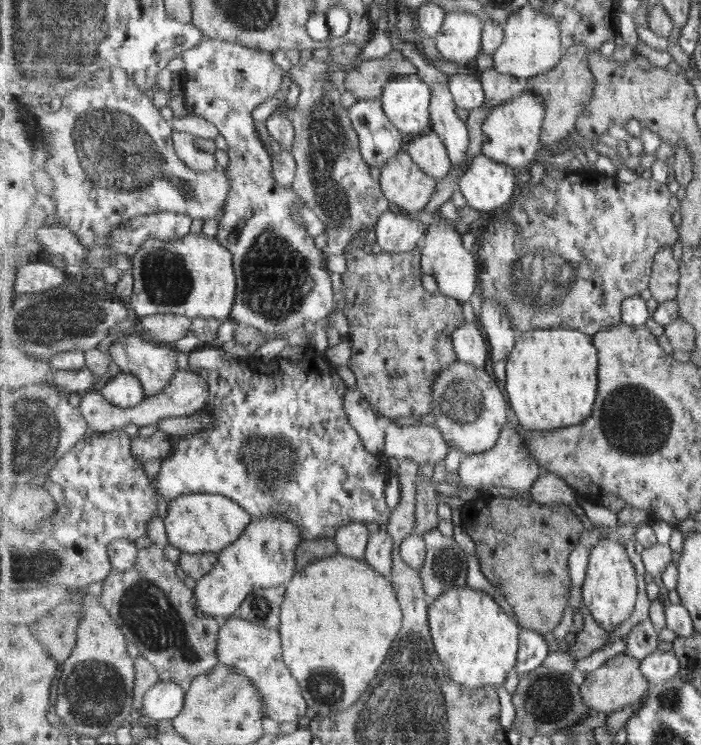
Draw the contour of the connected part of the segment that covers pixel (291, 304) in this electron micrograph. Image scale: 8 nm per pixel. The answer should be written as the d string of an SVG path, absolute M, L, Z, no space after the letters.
M207 37L201 39L197 47L185 51L181 56L184 70L178 75L186 89L185 96L191 105L192 114L203 117L215 124L226 139L229 162L225 170L232 188L229 190L228 202L225 204L224 215L219 220L217 239L234 256L234 266L237 277L237 297L231 319L239 325L245 323L261 331L266 340L273 340L281 333L286 338L291 329L303 327L305 322L323 325L331 307L335 306L338 295L331 288L331 276L325 268L325 250L319 249L305 230L306 222L293 218L293 213L307 212L306 218L311 218L309 204L299 198L295 188L285 188L273 176L273 160L265 150L251 112L277 95L281 90L285 71L277 65L272 52L249 48L242 43Z

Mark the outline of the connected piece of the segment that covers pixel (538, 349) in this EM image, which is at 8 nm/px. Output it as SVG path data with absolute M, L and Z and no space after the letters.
M534 328L532 331L517 333L516 348L511 352L511 357L508 359L508 362L506 364L506 380L502 387L508 397L508 402L511 406L511 411L520 421L521 427L537 432L558 430L566 427L575 427L579 426L587 418L590 418L592 416L593 408L596 404L596 396L598 395L599 368L600 358L598 349L596 348L595 344L593 344L593 339L587 333L577 331L576 329Z

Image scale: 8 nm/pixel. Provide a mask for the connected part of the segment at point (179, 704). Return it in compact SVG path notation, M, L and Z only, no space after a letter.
M160 680L147 691L140 711L151 720L174 720L185 704L187 689L175 681Z

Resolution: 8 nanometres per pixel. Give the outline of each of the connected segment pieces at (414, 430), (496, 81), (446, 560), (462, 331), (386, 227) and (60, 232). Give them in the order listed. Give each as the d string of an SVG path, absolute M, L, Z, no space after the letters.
M385 423L386 440L383 458L394 457L398 461L411 458L419 465L437 466L447 458L448 442L439 428L431 426L397 426Z
M493 66L481 74L481 79L486 93L483 104L491 109L522 96L522 93L526 92L529 85L528 80L509 74L501 74Z
M437 526L424 534L427 560L421 572L428 601L432 603L451 587L467 584L467 556L458 552L453 537L447 537Z
M465 322L453 335L458 361L475 364L490 371L491 358L477 322Z
M388 211L381 215L374 232L382 251L404 253L422 245L426 228L420 220Z
M51 225L53 228L41 228L39 240L49 246L49 250L61 254L69 264L83 267L87 258L87 247L81 243L79 235L69 228Z

